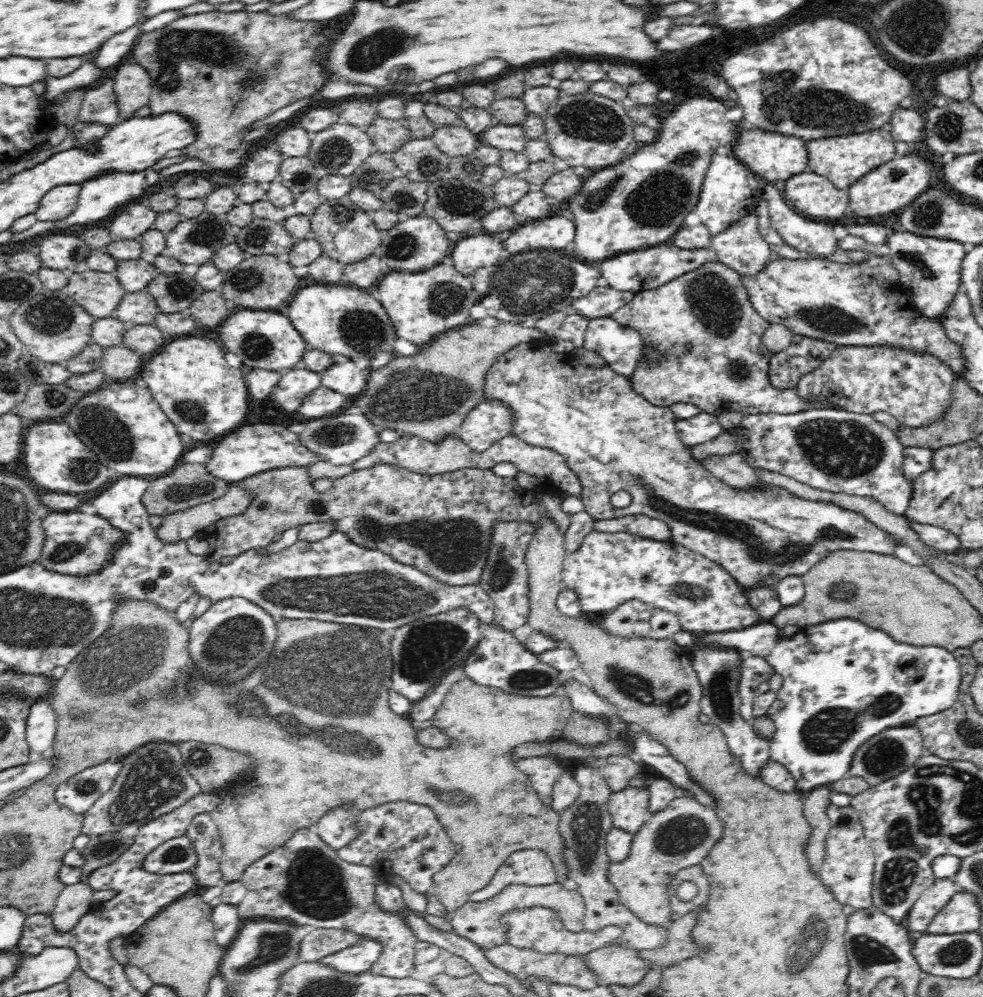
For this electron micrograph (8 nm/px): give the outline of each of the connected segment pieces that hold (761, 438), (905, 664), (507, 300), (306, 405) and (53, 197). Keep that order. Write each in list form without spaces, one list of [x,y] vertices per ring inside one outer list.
[[[816,408],[814,410],[804,410],[804,412],[796,412],[794,414],[780,414],[780,413],[766,413],[766,414],[746,414],[739,426],[739,438],[741,440],[741,456],[746,463],[754,468],[760,468],[763,470],[770,470],[770,472],[776,472],[783,476],[788,476],[802,484],[812,486],[814,489],[824,490],[834,493],[843,493],[850,496],[872,496],[878,500],[880,504],[893,514],[905,515],[910,499],[912,498],[912,481],[906,479],[904,473],[904,460],[905,460],[905,447],[896,436],[895,431],[886,427],[884,423],[880,423],[872,417],[870,414],[856,414],[854,412],[848,412],[843,408]]]
[[[850,616],[801,627],[789,638],[777,638],[777,630],[770,620],[765,620],[748,630],[705,633],[703,638],[697,636],[696,645],[730,647],[745,655],[765,658],[774,667],[774,672],[782,676],[781,689],[765,714],[776,726],[769,738],[770,756],[786,767],[801,792],[828,786],[848,776],[854,753],[879,732],[912,725],[917,718],[953,707],[962,680],[958,658],[949,650],[898,642],[882,629],[874,630]]]
[[[538,249],[535,251],[516,253],[502,260],[493,269],[494,281],[490,284],[490,290],[483,296],[479,296],[479,302],[490,316],[494,316],[501,322],[521,323],[528,315],[552,314],[552,312],[565,311],[574,300],[586,296],[593,288],[600,286],[600,270],[597,266],[590,266],[588,262],[576,258],[570,253],[548,251]]]
[[[322,385],[302,399],[302,404],[296,412],[304,418],[322,418],[328,416],[329,412],[334,414],[342,410],[349,404],[351,398]]]
[[[69,184],[52,188],[39,202],[35,215],[38,220],[61,220],[68,218],[76,206],[78,206],[78,196],[81,185]]]

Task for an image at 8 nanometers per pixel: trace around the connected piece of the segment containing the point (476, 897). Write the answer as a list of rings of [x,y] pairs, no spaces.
[[[526,849],[513,852],[482,889],[470,894],[470,901],[482,902],[496,896],[509,884],[546,886],[557,882],[559,875],[544,851]]]

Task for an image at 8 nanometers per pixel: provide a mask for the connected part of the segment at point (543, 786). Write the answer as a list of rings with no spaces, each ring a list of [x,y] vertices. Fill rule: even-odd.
[[[530,756],[518,760],[516,766],[530,778],[534,790],[538,792],[539,799],[545,806],[552,807],[553,786],[564,774],[561,761],[552,756]]]

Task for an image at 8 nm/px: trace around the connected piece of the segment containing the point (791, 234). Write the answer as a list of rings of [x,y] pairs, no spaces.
[[[763,184],[762,198],[768,203],[772,228],[785,240],[786,245],[822,259],[838,249],[832,222],[806,220],[806,217],[788,204],[774,184]]]

